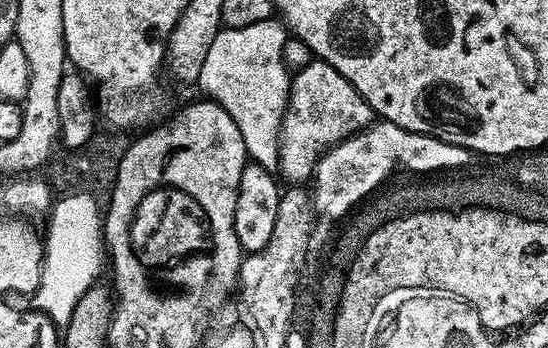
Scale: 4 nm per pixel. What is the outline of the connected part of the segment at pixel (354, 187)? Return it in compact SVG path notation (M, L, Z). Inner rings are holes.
M378 120L368 129L356 133L348 139L342 140L331 149L325 151L319 158L313 174L315 189L312 192L314 210L327 217L344 218L352 212L365 198L376 192L394 174L394 167L405 165L410 172L419 175L433 172L444 172L446 169L457 169L459 166L468 165L471 161L469 150L457 144L449 144L445 140L435 139L434 136L423 135L419 132L407 131L390 121Z

